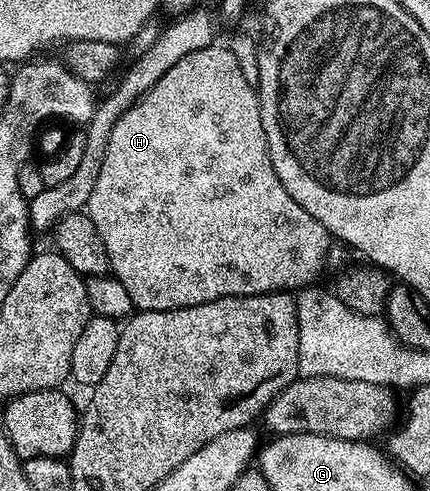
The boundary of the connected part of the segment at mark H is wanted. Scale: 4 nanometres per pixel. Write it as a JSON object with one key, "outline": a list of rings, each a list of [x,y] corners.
{"outline":[[[212,44],[201,48],[201,52],[189,52],[189,56],[185,56],[185,60],[173,64],[173,68],[169,68],[169,72],[165,72],[165,76],[161,76],[161,80],[157,80],[157,84],[153,84],[153,88],[148,94],[136,100],[131,108],[119,120],[117,124],[113,124],[113,134],[109,136],[109,148],[105,148],[105,160],[101,164],[101,172],[97,172],[97,184],[93,184],[93,196],[89,196],[85,213],[93,220],[93,224],[97,228],[97,232],[103,241],[105,252],[109,256],[109,264],[111,265],[110,273],[121,284],[121,288],[125,288],[125,292],[129,292],[129,300],[132,307],[136,311],[140,310],[176,310],[177,308],[189,308],[197,304],[205,304],[212,302],[218,298],[232,298],[233,296],[245,296],[246,294],[274,294],[276,292],[298,292],[304,288],[310,287],[311,282],[323,270],[323,265],[327,262],[327,249],[333,246],[333,239],[328,234],[316,218],[309,216],[309,212],[305,212],[305,208],[301,208],[301,204],[297,204],[297,200],[293,200],[293,196],[289,196],[289,192],[285,192],[285,184],[281,184],[281,180],[277,180],[277,176],[273,172],[273,164],[269,156],[269,148],[265,140],[265,128],[261,124],[261,108],[259,107],[259,91],[256,87],[249,84],[249,80],[245,80],[245,76],[241,73],[241,68],[237,64],[237,56],[233,56],[233,52],[226,45]]]}

